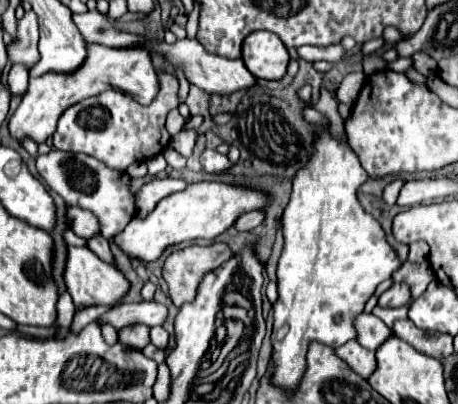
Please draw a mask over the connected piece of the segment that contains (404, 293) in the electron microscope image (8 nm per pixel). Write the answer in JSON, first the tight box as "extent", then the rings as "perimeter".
{"extent":[379,283,411,307],"perimeter":[[[393,283],[381,297],[379,305],[381,307],[401,307],[411,301],[411,291],[407,283]]]}

